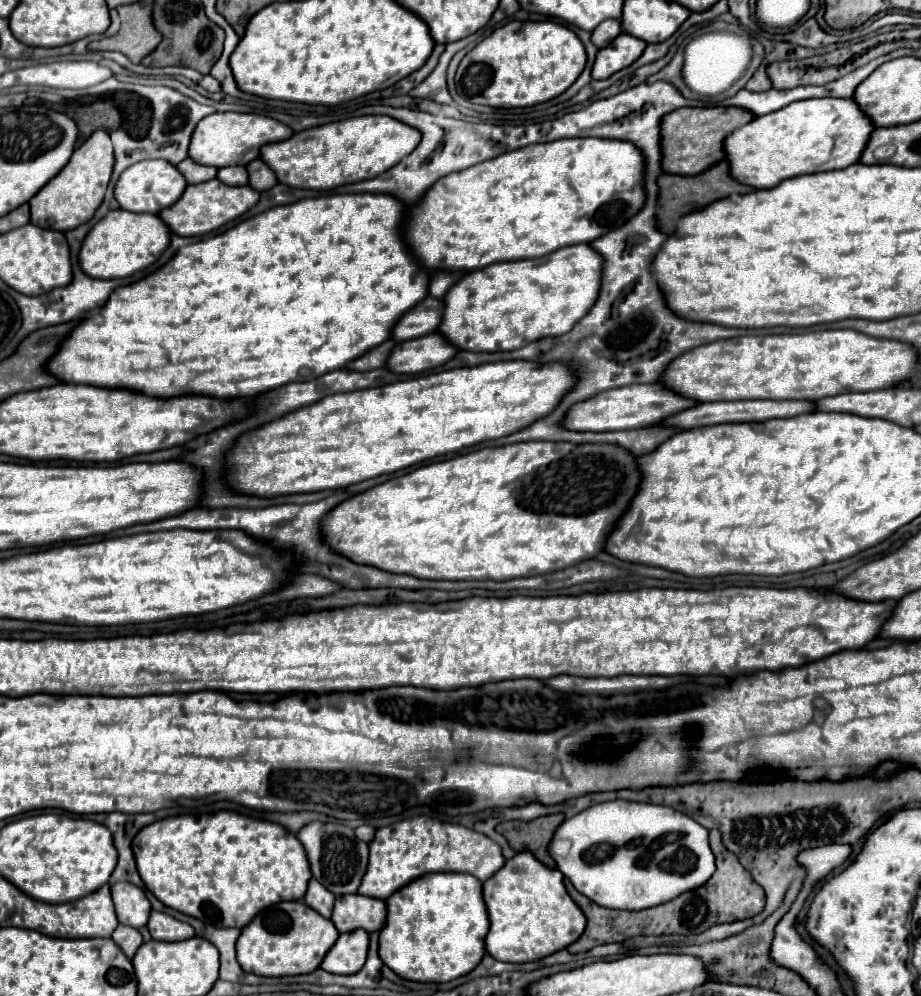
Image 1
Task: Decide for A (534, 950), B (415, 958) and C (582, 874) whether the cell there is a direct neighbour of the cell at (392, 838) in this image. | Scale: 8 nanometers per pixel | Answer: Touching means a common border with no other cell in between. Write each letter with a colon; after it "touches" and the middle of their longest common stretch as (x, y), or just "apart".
A: touches (496, 871)
B: touches (437, 872)
C: apart

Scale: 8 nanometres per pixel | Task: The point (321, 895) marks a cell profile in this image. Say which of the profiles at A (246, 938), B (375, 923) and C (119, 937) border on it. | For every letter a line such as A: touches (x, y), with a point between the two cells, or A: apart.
A: touches (315, 910)
B: touches (333, 907)
C: apart

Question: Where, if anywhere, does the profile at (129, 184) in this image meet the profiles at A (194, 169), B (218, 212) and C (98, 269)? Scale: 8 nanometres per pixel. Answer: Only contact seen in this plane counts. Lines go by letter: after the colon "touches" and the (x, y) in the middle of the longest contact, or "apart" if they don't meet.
A: touches (181, 174)
B: touches (175, 202)
C: touches (138, 212)

